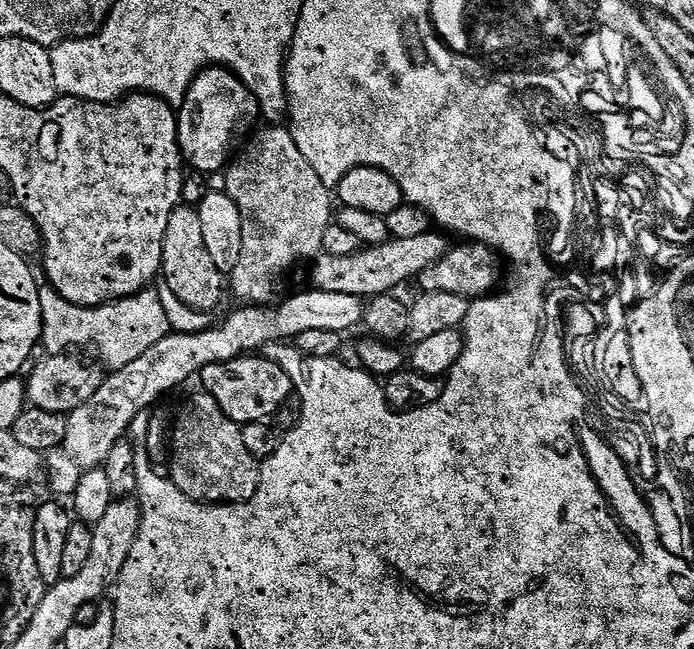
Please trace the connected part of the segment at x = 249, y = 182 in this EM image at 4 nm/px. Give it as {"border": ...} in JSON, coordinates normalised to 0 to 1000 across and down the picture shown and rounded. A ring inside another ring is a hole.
{"border":[[[409,194],[380,196],[386,197],[376,196],[344,230],[343,239],[320,271],[321,294],[327,296],[337,317],[343,317],[343,330],[349,330],[349,398],[331,421],[331,450],[352,471],[390,470],[398,456],[396,431],[437,401],[454,402],[468,387],[467,368],[473,364],[473,350],[481,345],[480,297],[464,280],[464,274],[452,268],[452,256],[435,243],[435,231],[429,231],[419,202]]]}

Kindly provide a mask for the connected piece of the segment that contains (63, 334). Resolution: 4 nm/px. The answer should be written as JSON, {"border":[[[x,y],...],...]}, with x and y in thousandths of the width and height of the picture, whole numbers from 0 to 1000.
{"border":[[[72,441],[59,442],[58,464],[63,492],[61,530],[71,536],[71,544],[91,544],[102,538],[98,536],[102,530],[135,530],[146,555],[159,570],[193,558],[248,512],[231,456],[222,444],[207,445],[195,458],[183,458],[171,473],[160,468],[147,475],[115,475],[111,468],[95,465],[95,459],[85,456]]]}

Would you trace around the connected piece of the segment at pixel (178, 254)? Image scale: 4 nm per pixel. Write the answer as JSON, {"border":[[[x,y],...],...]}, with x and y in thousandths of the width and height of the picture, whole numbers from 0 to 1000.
{"border":[[[269,311],[261,313],[245,330],[245,342],[239,347],[239,367],[233,373],[233,430],[251,447],[252,458],[259,459],[271,473],[277,473],[284,484],[305,481],[317,468],[323,450],[326,456],[326,425],[308,410],[303,390],[297,387],[297,371],[291,361],[291,336],[281,319]]]}

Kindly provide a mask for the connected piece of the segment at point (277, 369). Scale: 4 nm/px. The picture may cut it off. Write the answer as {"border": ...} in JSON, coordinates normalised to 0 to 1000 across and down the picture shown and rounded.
{"border":[[[353,545],[324,561],[304,561],[290,570],[285,581],[287,590],[294,590],[290,592],[293,602],[301,604],[323,636],[347,656],[390,649],[390,641],[424,610],[416,569],[376,552],[372,545]]]}

